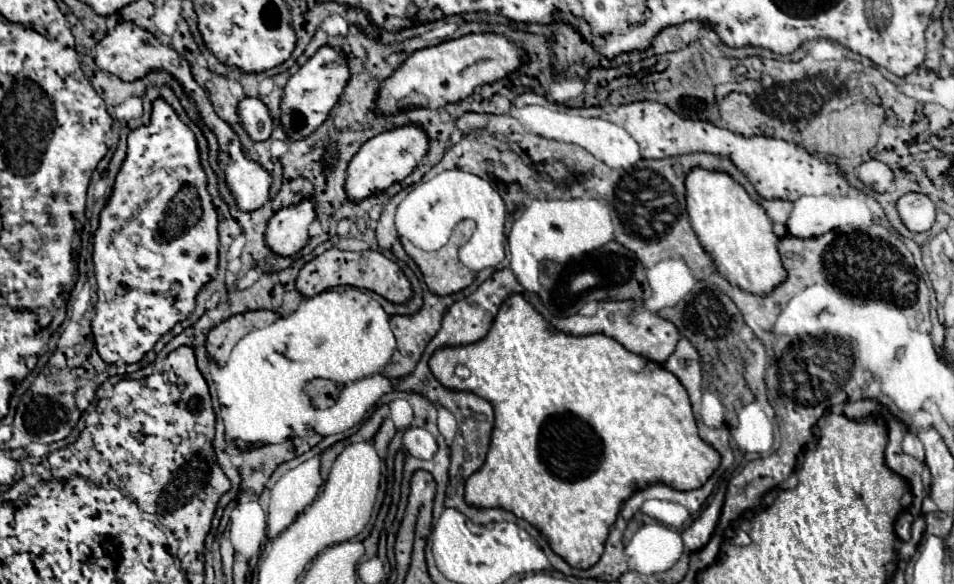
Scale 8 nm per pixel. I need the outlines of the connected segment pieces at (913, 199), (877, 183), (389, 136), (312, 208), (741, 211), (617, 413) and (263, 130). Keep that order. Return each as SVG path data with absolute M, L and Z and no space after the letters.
M909 192L901 196L897 202L897 210L899 210L901 220L911 232L925 232L935 224L935 214L937 214L935 206L923 194Z
M869 160L869 162L863 162L859 168L857 168L857 176L867 184L871 186L873 190L877 192L887 192L893 184L893 170L879 162L879 160Z
M405 124L387 132L381 132L379 136L367 140L361 146L361 152L357 152L349 164L347 170L347 194L351 200L363 200L369 194L383 192L391 184L401 182L407 178L427 156L429 152L429 136L419 124Z
M303 198L301 202L293 204L293 206L287 206L287 208L281 208L277 210L269 224L267 224L267 246L279 254L279 256L293 256L297 254L307 242L309 242L309 224L317 218L317 202L313 198Z
M697 166L687 174L685 190L687 190L687 212L689 212L691 226L695 228L695 234L699 236L703 248L715 260L719 272L723 272L723 276L727 276L731 284L743 288L745 292L771 292L775 284L781 284L785 280L787 272L783 272L783 264L777 252L779 238L773 234L773 224L769 216L763 212L763 208L749 198L745 188L735 178L731 178L725 172L705 170Z
M511 294L501 304L501 308L493 320L493 326L485 338L481 338L473 344L465 344L465 346L443 346L443 348L439 348L431 356L429 368L431 368L433 376L445 388L471 390L477 396L489 400L493 410L495 410L495 428L491 432L491 446L487 452L487 460L475 474L471 474L467 478L465 500L473 506L479 506L479 508L511 510L515 516L519 516L519 518L527 520L529 524L533 524L535 528L539 528L541 534L547 538L551 550L575 568L589 568L601 558L609 528L615 522L617 512L621 510L621 504L631 496L631 492L635 492L635 488L645 488L647 484L651 484L651 480L663 480L663 484L671 484L671 488L699 488L699 484L703 484L703 480L707 480L717 470L717 466L721 462L719 452L711 444L701 440L687 390L683 388L683 384L679 382L679 378L673 372L669 372L661 364L657 364L657 362L653 362L641 354L629 352L617 340L613 340L605 334L571 336L571 334L565 334L561 330L555 330L521 294Z
M245 96L239 102L239 118L243 120L243 128L253 140L267 140L273 134L273 118L269 108L261 102L261 98Z

